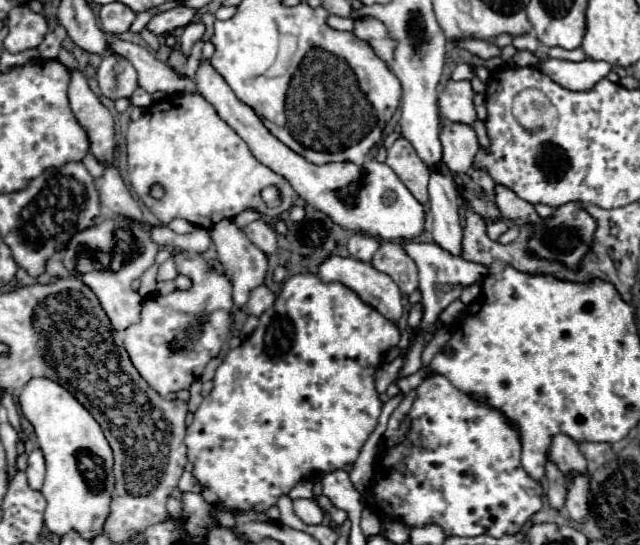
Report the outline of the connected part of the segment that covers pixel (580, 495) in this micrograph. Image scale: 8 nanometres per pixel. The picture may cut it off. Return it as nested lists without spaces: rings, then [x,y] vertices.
[[[576,476],[570,480],[566,512],[576,522],[586,520],[586,516],[588,516],[588,478],[586,476]]]

